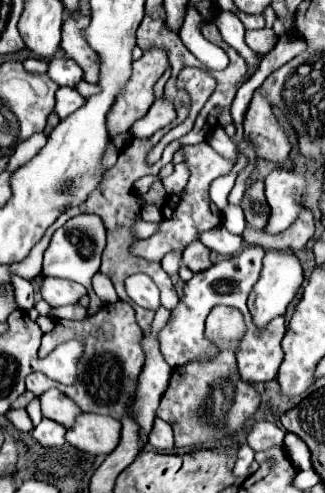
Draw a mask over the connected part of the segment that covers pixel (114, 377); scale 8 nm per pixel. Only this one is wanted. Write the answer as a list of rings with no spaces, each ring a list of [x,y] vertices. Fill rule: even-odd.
[[[117,302],[111,306],[103,306],[95,316],[87,318],[85,322],[71,322],[71,320],[57,320],[55,328],[43,336],[41,348],[57,348],[67,340],[79,340],[85,346],[85,352],[77,364],[77,380],[71,386],[55,382],[47,378],[43,372],[33,372],[25,378],[27,390],[33,394],[43,394],[49,388],[59,388],[67,394],[83,412],[111,416],[121,420],[125,416],[127,402],[137,386],[137,376],[141,374],[145,354],[141,348],[141,328],[135,322],[135,310],[127,302]]]

